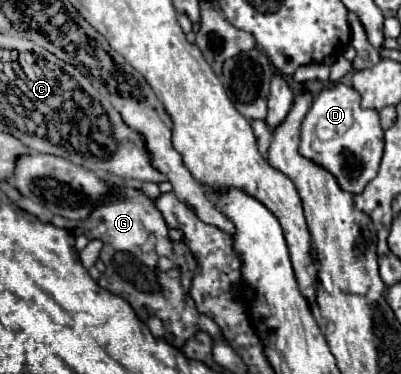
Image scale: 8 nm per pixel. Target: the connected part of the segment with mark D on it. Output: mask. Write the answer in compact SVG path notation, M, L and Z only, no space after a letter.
M336 83L316 97L300 129L300 155L312 163L328 169L336 177L340 189L360 195L368 181L378 173L384 151L384 131L380 127L378 111L364 111L360 107L360 93L354 87Z

